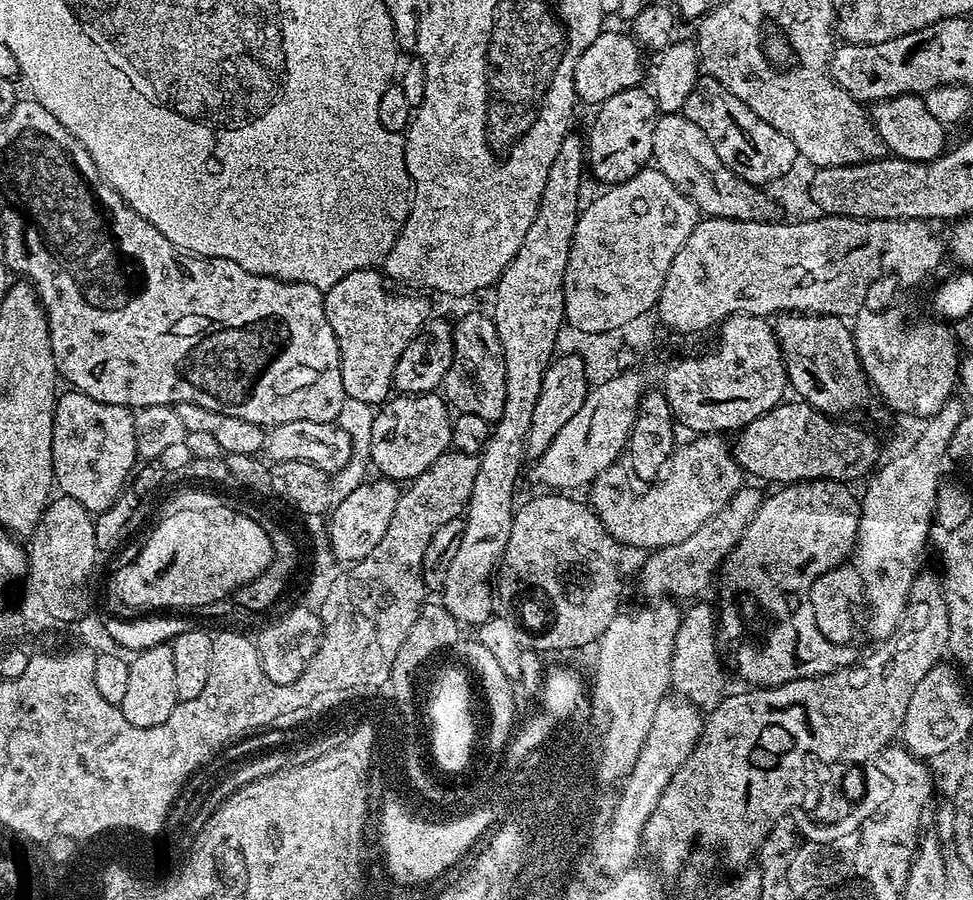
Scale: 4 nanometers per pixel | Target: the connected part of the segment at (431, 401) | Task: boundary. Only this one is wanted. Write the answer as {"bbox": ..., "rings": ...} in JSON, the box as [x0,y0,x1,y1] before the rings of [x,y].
{"bbox":[370,391,453,482],"rings":[[[439,391],[427,392],[426,394],[418,394],[417,396],[402,396],[399,394],[393,395],[391,398],[384,401],[383,404],[376,408],[376,417],[374,418],[374,434],[370,434],[370,464],[373,469],[377,468],[381,477],[397,482],[410,482],[418,474],[422,474],[426,470],[430,470],[430,466],[434,466],[434,462],[438,462],[438,458],[444,452],[452,448],[452,422],[453,417],[450,413],[449,405],[446,403],[443,395]]]}

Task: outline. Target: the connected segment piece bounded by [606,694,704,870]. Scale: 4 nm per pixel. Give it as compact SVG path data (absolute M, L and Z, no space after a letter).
M669 694L658 704L658 710L654 710L650 734L646 734L646 742L642 742L642 750L637 758L639 764L633 768L634 774L626 780L627 792L623 793L623 804L620 804L619 811L610 822L610 846L606 856L617 869L624 870L637 863L636 855L642 852L644 827L662 798L662 790L670 786L670 778L674 778L686 758L690 758L703 732L701 709L687 703L683 696Z

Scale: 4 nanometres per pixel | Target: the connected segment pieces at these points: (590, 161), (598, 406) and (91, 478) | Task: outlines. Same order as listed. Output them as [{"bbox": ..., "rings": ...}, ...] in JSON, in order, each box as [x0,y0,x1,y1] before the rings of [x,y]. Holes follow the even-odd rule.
[{"bbox":[586,87,658,185],"rings":[[[647,87],[627,88],[614,98],[606,98],[595,109],[596,117],[592,120],[592,129],[586,133],[586,164],[601,180],[601,185],[621,184],[643,168],[649,167],[654,146],[654,126],[658,119],[656,97]]]},{"bbox":[532,371,646,490],"rings":[[[621,371],[609,381],[595,385],[589,391],[582,410],[554,434],[550,446],[535,461],[532,476],[548,490],[572,490],[591,485],[592,480],[602,474],[610,465],[621,459],[629,442],[632,427],[636,420],[636,411],[646,389],[646,383],[640,372]],[[621,451],[621,452],[620,452]],[[584,484],[584,485],[583,485]]]},{"bbox":[52,390,137,513],"rings":[[[68,390],[65,396],[63,393],[57,399],[56,413],[52,415],[52,474],[55,487],[63,495],[74,498],[74,502],[81,504],[90,513],[105,512],[110,506],[114,506],[114,502],[124,491],[137,464],[133,409],[98,402],[75,390]]]}]

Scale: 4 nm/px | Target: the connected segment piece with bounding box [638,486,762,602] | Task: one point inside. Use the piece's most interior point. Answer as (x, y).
(685, 569)

